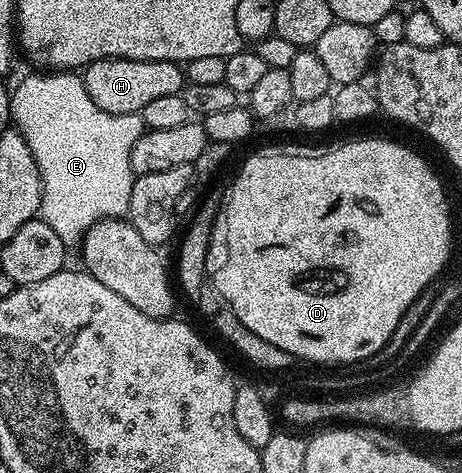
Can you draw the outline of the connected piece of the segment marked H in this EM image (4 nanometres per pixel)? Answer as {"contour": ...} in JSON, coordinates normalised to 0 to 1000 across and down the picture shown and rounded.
{"contour":[[[232,123],[180,142],[182,184],[195,211],[240,241],[299,241],[333,209],[387,199],[403,180],[403,156],[379,131],[333,131]]]}

